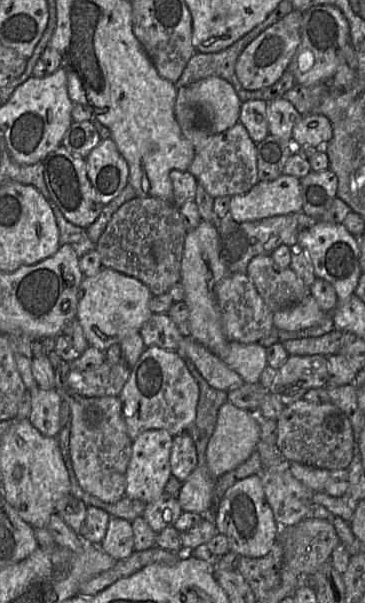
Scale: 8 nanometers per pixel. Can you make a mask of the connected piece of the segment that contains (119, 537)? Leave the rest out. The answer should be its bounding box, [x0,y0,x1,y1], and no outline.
[100,517,134,561]

